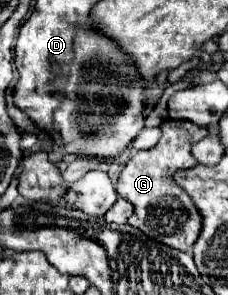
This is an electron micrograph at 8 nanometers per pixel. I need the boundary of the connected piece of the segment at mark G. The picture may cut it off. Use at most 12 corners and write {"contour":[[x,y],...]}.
{"contour":[[167,119],[153,149],[137,151],[115,191],[147,237],[191,251],[201,215],[173,183],[197,165],[209,131]]}

